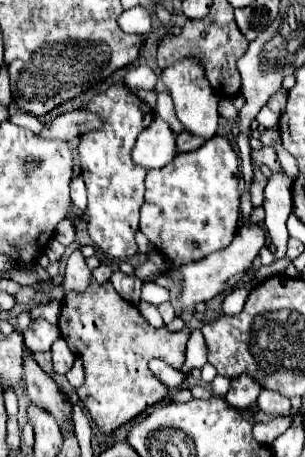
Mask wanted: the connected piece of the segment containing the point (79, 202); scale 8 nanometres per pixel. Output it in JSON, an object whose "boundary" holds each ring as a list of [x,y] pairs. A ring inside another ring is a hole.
{"boundary":[[[75,176],[71,180],[71,200],[73,200],[77,210],[81,210],[81,212],[85,210],[85,206],[87,206],[87,192],[85,192],[85,184],[83,184],[81,176]]]}

